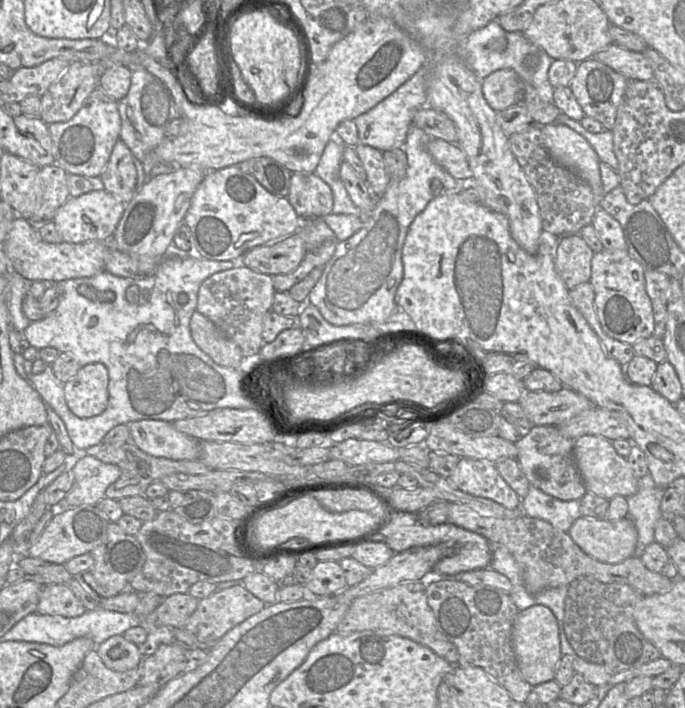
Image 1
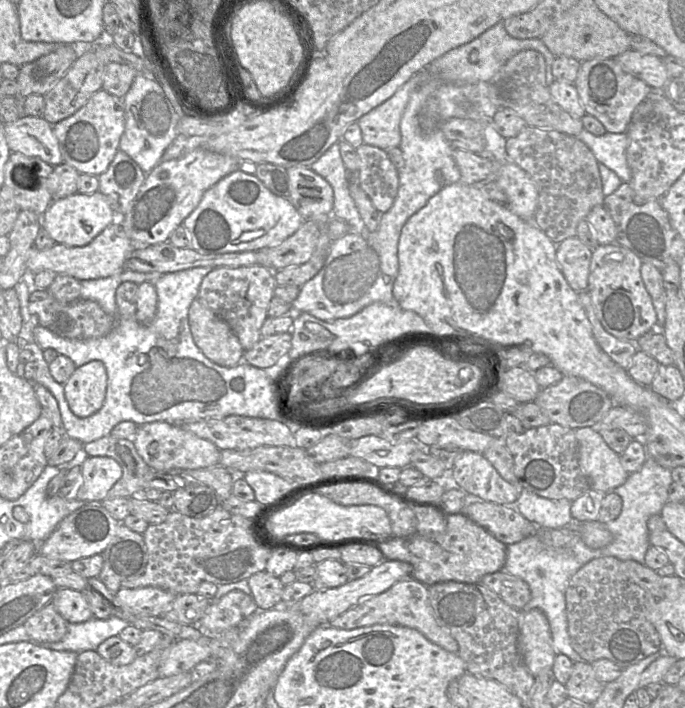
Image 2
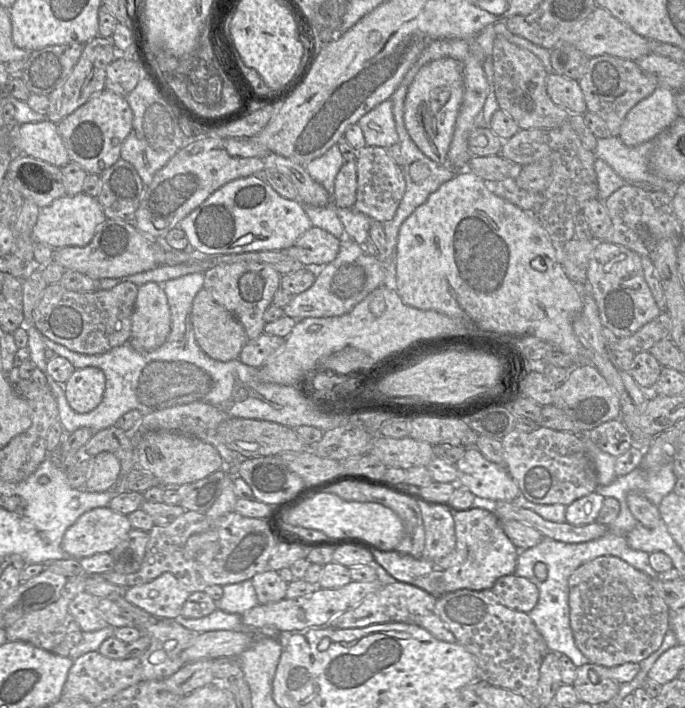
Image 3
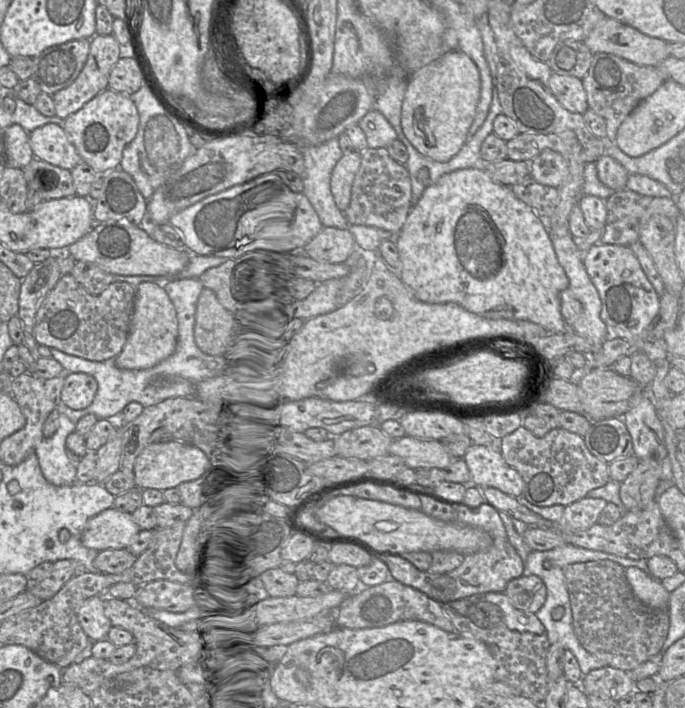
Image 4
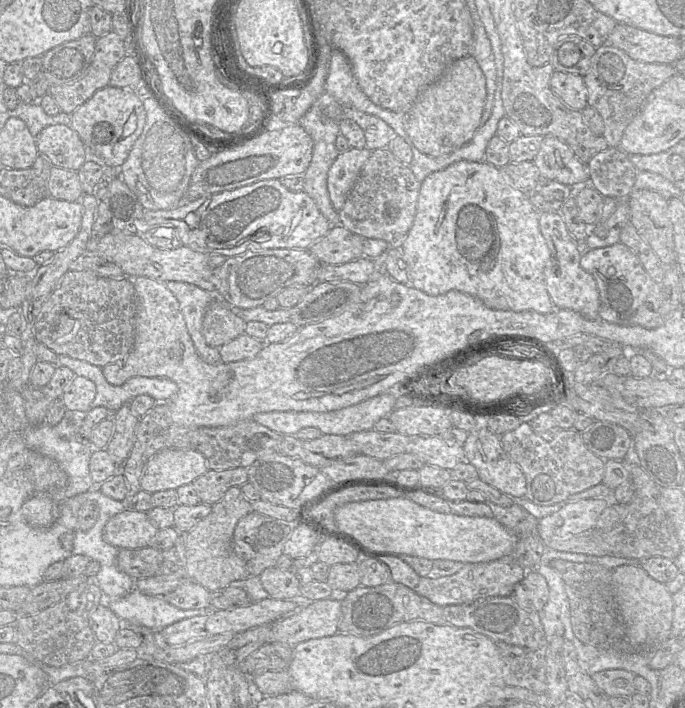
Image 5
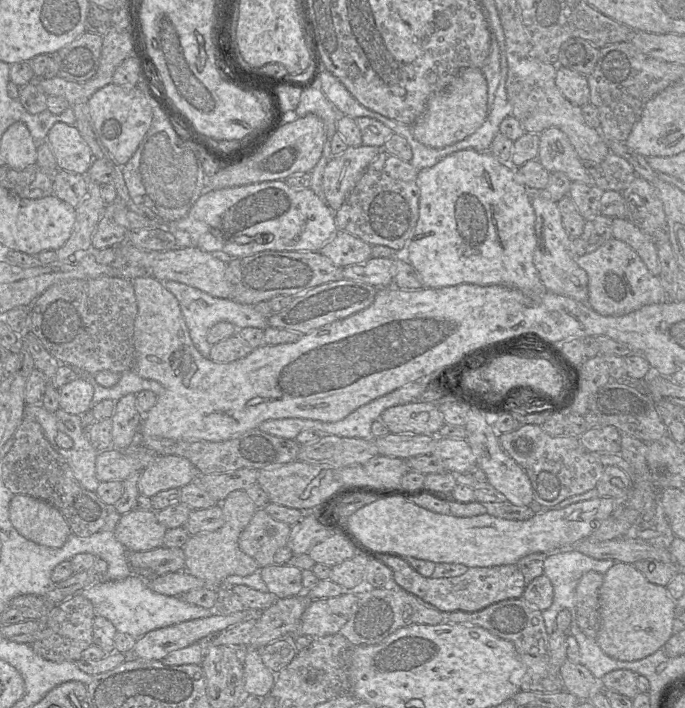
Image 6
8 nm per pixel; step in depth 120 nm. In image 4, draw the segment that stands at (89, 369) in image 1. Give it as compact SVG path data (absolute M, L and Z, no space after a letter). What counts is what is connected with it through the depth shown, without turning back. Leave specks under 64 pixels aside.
M82 372L66 373L61 392L61 402L73 410L87 408L98 390L97 380Z

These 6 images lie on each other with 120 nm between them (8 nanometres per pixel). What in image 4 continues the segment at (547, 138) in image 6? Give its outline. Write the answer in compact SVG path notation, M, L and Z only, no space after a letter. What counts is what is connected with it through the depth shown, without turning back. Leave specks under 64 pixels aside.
M544 150L530 162L530 176L540 184L559 187L568 175L569 169L564 157L554 150Z

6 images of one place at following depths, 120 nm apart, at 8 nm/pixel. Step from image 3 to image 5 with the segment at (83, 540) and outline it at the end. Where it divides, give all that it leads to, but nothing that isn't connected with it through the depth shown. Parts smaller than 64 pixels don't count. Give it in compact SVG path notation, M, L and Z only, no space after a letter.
M124 509L114 515L103 529L103 539L118 549L135 549L149 547L150 541L159 529L150 521L146 512Z

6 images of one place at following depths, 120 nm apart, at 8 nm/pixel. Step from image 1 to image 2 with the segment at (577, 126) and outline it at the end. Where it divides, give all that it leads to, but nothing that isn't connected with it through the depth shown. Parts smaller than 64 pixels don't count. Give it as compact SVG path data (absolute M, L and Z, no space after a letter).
M583 129L577 136L591 150L598 163L612 170L624 183L631 179L626 150L629 139L626 133L610 133L596 136Z

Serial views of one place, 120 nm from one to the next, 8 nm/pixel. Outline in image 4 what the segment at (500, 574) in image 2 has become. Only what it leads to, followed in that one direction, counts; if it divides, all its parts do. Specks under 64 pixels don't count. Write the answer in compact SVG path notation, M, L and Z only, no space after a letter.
M529 575L510 580L504 593L515 608L535 614L545 603L547 589L541 578Z

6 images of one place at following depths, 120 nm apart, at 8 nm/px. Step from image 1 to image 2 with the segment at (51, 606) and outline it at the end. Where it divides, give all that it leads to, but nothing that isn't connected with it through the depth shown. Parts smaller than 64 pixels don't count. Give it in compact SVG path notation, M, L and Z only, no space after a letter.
M58 588L50 603L68 623L82 623L94 617L82 591Z

